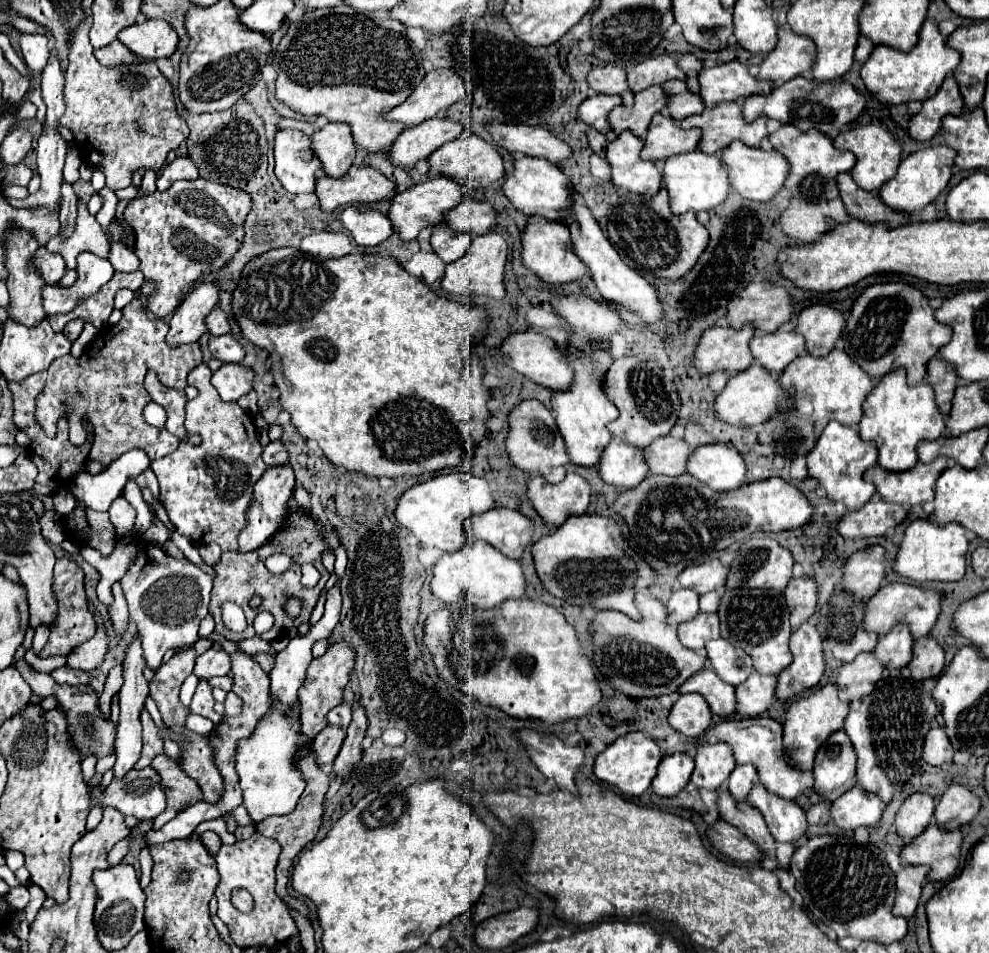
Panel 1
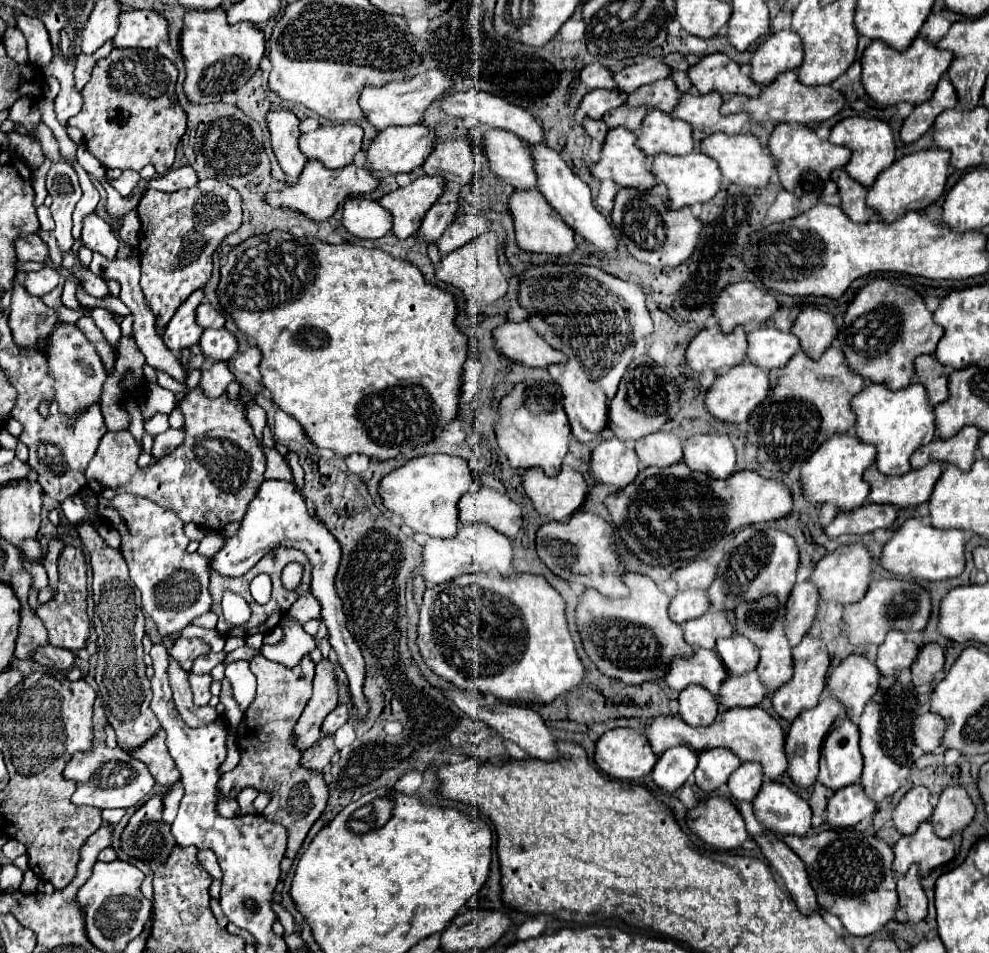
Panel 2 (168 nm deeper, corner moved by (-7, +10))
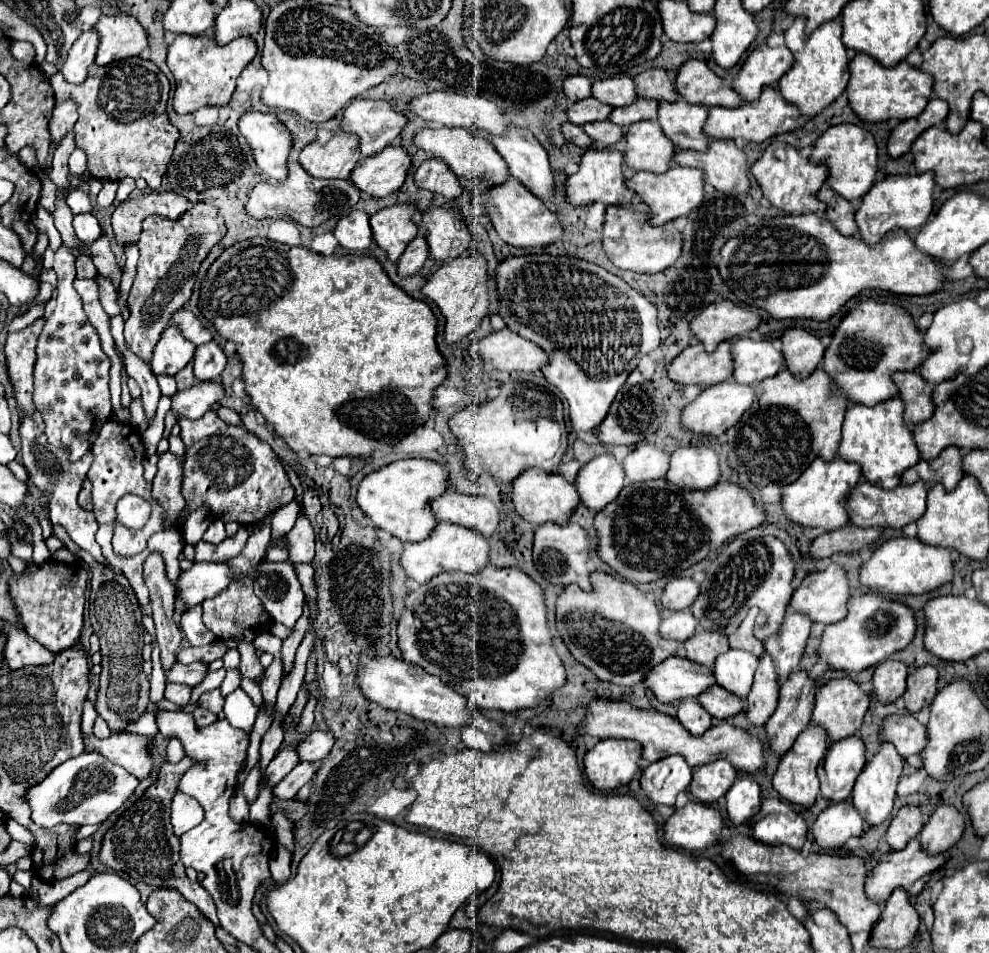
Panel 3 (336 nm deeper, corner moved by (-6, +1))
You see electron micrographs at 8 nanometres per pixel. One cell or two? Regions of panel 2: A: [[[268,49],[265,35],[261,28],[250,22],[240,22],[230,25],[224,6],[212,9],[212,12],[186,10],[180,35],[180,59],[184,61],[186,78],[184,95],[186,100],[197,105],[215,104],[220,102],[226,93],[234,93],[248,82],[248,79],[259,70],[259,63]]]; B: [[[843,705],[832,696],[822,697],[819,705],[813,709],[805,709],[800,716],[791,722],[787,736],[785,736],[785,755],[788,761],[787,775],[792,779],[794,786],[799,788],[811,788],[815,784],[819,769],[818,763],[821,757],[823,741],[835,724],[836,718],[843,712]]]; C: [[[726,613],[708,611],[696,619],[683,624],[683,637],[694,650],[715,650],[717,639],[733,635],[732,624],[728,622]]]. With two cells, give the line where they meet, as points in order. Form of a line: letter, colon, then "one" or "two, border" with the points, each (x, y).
A: one
B: one
C: one

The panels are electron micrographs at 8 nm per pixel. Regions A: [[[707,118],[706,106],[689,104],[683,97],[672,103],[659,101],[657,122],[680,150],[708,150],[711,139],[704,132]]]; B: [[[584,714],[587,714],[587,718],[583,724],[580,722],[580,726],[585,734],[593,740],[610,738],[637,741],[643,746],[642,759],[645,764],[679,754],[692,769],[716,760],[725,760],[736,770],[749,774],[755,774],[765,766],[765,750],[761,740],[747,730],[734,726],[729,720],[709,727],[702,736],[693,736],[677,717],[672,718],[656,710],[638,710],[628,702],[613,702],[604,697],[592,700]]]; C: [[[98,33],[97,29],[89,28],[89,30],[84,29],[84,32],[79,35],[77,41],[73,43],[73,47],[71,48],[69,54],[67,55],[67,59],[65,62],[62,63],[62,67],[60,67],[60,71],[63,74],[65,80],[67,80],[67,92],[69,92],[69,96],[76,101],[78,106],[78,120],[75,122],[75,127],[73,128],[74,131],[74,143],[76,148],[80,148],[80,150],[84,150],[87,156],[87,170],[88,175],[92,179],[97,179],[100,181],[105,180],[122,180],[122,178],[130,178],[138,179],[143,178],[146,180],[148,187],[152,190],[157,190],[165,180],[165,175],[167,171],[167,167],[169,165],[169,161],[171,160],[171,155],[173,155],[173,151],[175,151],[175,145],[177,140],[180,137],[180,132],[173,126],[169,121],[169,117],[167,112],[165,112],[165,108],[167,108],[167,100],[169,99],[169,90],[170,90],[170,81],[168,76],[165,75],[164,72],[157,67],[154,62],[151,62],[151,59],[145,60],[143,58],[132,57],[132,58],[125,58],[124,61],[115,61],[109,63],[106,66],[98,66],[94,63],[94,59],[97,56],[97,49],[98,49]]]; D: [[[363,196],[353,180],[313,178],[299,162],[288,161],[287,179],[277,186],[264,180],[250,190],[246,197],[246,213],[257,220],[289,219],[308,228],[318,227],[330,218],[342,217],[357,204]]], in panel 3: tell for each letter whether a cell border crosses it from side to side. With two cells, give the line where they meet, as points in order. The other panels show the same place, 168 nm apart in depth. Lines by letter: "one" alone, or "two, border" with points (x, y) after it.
A: one
B: one
C: two, border (94, 63), (88, 68), (87, 75), (82, 81), (67, 82)
D: one

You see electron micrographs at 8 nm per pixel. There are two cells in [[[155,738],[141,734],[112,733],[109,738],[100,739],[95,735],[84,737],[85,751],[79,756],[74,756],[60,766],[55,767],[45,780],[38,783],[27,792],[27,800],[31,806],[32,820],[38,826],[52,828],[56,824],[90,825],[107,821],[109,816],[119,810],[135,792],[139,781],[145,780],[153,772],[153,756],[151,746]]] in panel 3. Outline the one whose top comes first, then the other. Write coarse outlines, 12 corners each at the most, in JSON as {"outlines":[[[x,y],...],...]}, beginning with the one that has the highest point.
{"outlines":[[[112,733],[84,737],[140,781],[153,772],[152,736]],[[97,751],[27,792],[38,826],[107,821],[139,781]]]}

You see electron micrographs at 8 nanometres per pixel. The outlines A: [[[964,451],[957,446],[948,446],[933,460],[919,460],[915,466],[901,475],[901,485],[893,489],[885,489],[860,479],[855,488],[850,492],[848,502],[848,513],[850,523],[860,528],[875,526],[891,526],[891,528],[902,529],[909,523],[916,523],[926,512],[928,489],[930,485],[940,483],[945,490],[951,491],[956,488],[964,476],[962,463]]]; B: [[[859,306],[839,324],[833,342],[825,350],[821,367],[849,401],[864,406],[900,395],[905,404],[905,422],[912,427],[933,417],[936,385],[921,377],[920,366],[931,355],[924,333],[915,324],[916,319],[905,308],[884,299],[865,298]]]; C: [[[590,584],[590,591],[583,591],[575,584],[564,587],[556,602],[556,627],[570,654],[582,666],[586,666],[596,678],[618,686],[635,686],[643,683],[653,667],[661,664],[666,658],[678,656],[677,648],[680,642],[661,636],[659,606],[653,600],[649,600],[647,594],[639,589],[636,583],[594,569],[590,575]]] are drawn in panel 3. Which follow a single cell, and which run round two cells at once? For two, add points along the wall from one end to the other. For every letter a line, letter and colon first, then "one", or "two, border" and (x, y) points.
A: two, border (901, 485), (921, 480), (928, 486)
B: two, border (918, 370), (897, 370), (891, 376), (898, 394)
C: one

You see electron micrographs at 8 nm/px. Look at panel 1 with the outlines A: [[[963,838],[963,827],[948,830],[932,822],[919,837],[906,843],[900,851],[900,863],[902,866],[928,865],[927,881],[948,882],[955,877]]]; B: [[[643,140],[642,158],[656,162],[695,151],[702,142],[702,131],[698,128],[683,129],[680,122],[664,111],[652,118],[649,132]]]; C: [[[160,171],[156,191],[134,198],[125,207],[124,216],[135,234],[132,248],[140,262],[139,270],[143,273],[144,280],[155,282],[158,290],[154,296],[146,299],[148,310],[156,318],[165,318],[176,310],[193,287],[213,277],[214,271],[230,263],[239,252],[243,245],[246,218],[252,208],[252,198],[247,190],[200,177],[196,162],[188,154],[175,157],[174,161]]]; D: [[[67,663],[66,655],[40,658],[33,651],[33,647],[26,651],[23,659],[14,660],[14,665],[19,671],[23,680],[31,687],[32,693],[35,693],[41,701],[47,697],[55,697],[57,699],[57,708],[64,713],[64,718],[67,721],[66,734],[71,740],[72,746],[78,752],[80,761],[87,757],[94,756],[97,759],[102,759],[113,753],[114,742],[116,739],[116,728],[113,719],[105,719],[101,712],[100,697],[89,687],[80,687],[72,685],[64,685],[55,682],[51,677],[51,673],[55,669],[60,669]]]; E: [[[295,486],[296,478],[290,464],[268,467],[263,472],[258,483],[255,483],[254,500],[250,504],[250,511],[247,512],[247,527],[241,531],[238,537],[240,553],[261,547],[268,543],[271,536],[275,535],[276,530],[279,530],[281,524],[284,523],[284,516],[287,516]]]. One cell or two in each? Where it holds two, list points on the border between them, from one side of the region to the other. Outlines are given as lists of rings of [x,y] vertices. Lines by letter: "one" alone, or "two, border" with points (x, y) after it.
A: one
B: one
C: two, border (199, 175), (194, 179), (182, 178), (174, 180), (164, 190), (156, 190)
D: two, border (23, 659), (35, 670), (49, 674)
E: one

